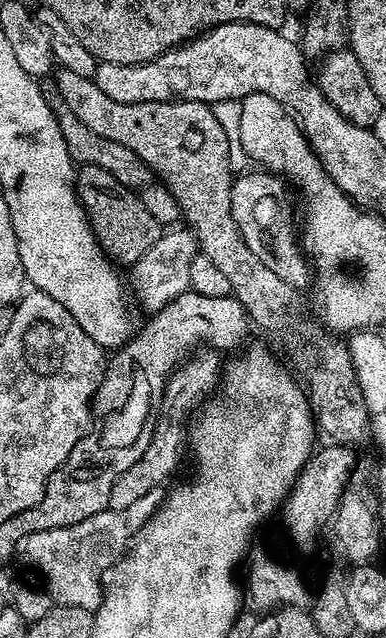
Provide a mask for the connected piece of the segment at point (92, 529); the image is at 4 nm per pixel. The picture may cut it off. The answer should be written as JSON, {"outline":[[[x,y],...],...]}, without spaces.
{"outline":[[[153,490],[143,493],[139,501],[131,501],[127,509],[108,506],[105,510],[95,513],[95,517],[87,517],[87,521],[31,533],[31,537],[21,542],[19,559],[42,579],[38,580],[53,598],[56,606],[78,607],[94,612],[101,603],[102,583],[107,569],[111,569],[114,563],[120,561],[134,535],[139,533],[139,529],[143,529],[145,522],[161,506],[162,498],[160,490]]]}

